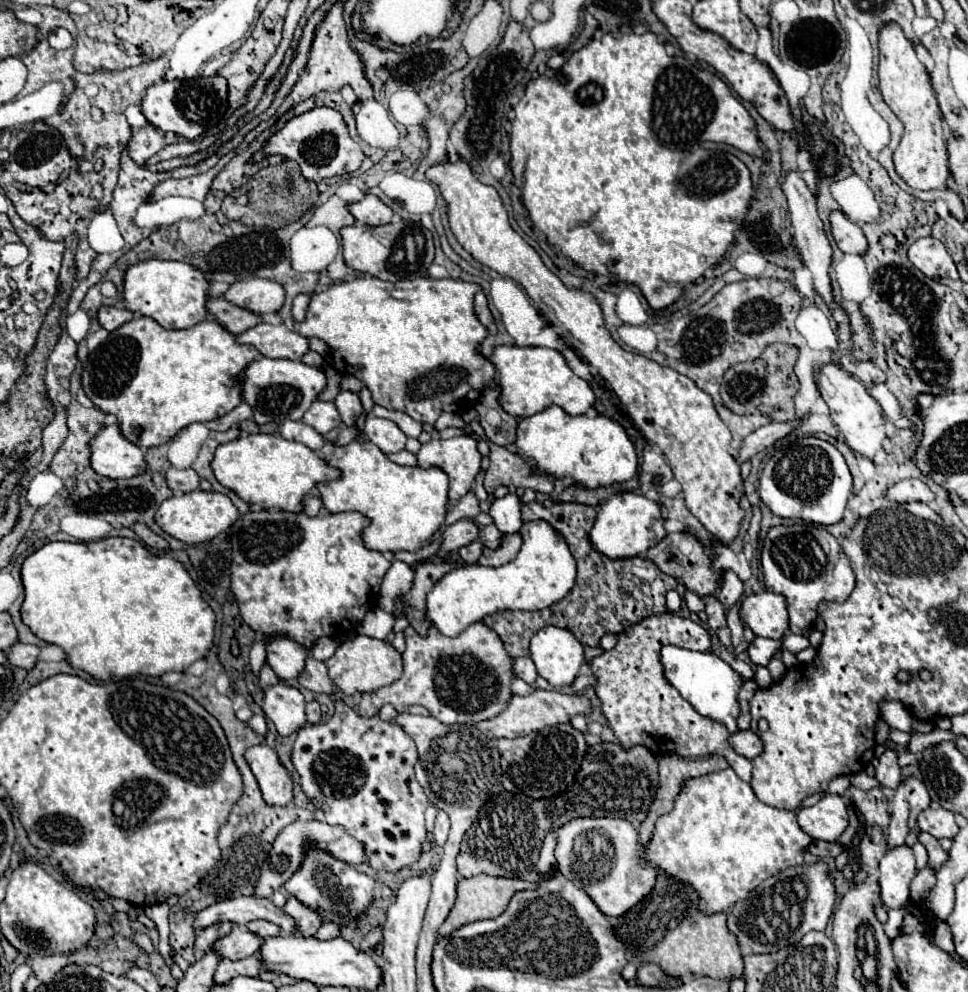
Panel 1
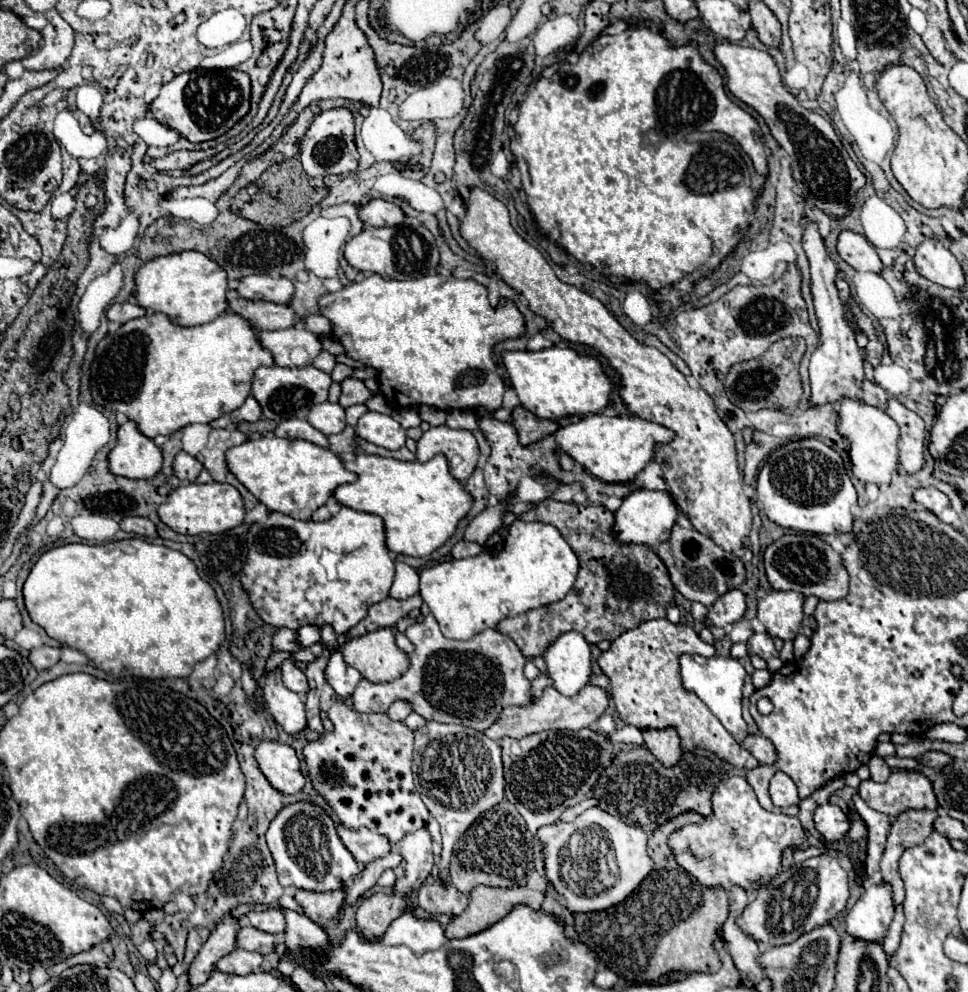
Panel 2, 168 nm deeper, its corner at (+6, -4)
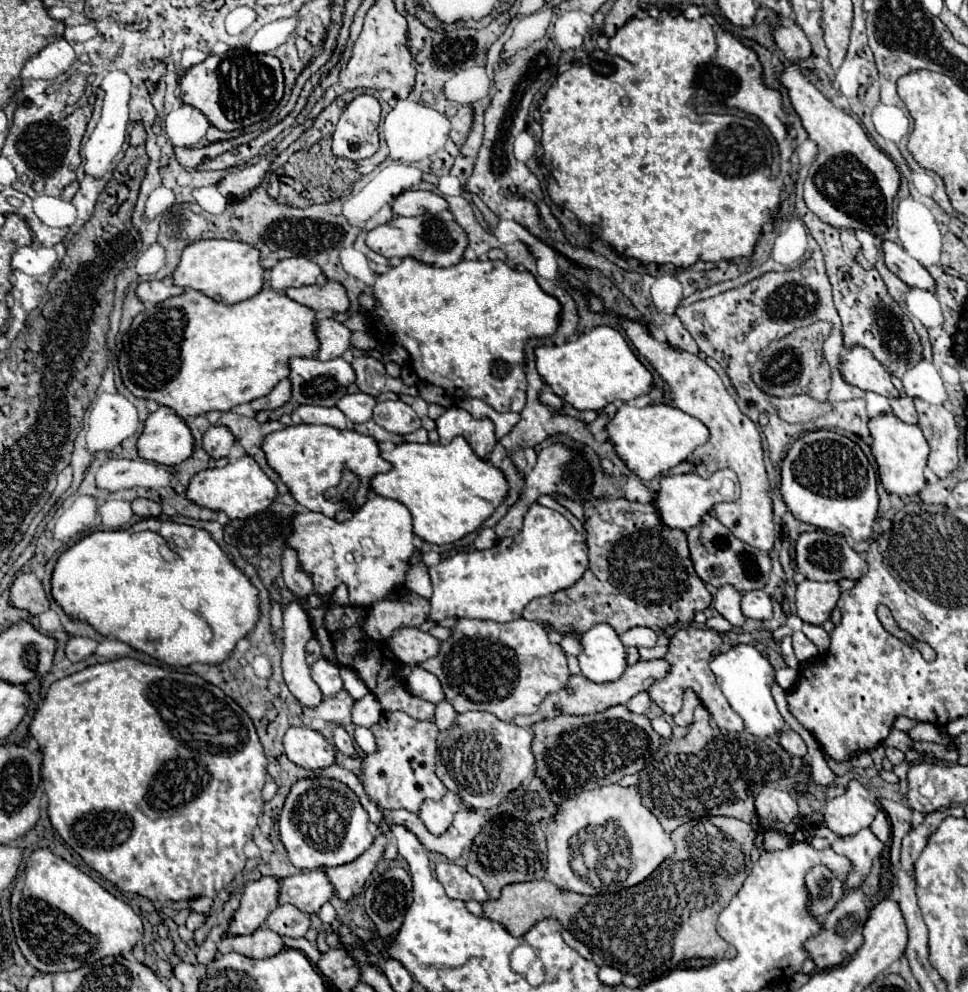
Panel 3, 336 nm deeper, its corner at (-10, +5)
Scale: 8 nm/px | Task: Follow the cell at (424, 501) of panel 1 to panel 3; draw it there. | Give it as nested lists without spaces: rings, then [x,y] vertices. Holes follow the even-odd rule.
[[[456,437],[448,445],[400,443],[390,453],[382,453],[382,457],[392,463],[392,469],[372,477],[372,491],[404,503],[414,521],[414,535],[434,545],[454,543],[476,531],[508,491],[502,471],[478,459],[464,437]]]

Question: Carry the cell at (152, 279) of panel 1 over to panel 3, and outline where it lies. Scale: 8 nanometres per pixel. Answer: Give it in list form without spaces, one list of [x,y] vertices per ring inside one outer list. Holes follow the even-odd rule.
[[[210,239],[190,243],[182,251],[178,267],[172,273],[172,283],[184,289],[196,289],[224,305],[232,305],[254,297],[262,289],[262,273],[260,255],[248,243]]]

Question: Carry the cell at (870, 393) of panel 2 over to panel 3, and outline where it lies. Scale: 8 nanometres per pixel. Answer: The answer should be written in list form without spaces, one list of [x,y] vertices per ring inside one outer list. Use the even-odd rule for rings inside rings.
[[[898,395],[896,399],[888,399],[890,407],[896,417],[900,417],[904,423],[916,423],[916,409],[914,409],[914,399],[908,395]]]

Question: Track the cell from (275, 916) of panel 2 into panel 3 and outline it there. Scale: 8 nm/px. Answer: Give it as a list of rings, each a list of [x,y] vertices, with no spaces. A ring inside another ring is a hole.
[[[324,869],[304,871],[280,883],[278,905],[292,903],[304,913],[318,913],[318,909],[334,895],[334,887]]]

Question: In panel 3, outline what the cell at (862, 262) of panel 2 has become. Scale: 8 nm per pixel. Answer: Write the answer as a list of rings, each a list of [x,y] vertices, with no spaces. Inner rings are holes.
[[[882,241],[882,251],[884,251],[884,265],[898,279],[902,279],[906,285],[934,291],[934,279],[930,277],[930,273],[916,259],[912,259],[900,245],[892,241]]]

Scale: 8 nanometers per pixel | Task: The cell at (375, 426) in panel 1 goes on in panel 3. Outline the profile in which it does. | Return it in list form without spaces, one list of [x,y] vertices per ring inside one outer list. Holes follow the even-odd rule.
[[[400,399],[378,403],[374,407],[374,421],[382,429],[390,433],[398,433],[398,435],[406,435],[422,427],[420,417],[414,413],[414,409]]]

